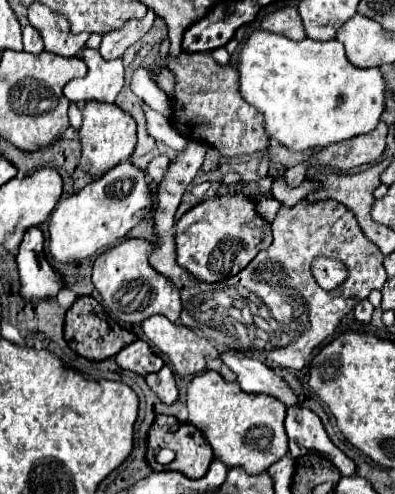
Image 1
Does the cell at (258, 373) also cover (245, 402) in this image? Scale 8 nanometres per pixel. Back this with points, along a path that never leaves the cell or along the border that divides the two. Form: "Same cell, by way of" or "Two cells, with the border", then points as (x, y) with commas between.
Two cells, with the border (235, 382), (238, 382), (242, 391), (271, 395), (283, 401), (287, 408)

